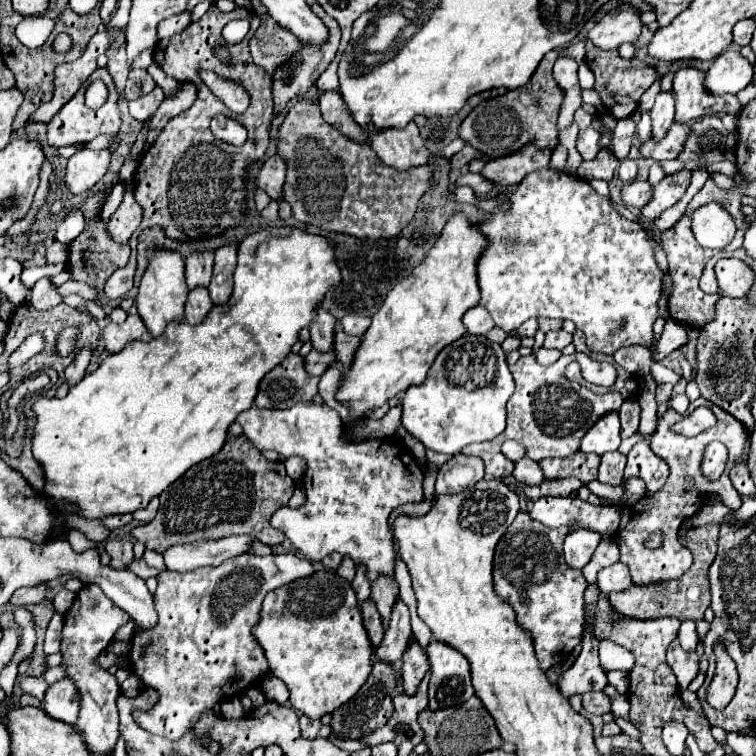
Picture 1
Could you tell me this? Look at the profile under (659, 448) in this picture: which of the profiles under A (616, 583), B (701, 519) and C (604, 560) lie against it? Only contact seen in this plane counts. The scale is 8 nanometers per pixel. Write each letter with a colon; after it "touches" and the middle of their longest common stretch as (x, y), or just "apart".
A: touches (628, 570)
B: touches (726, 506)
C: touches (617, 548)

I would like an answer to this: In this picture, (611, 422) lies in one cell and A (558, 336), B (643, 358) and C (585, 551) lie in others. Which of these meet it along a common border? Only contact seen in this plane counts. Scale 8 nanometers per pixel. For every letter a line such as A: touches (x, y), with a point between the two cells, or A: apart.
A: apart
B: apart
C: apart

